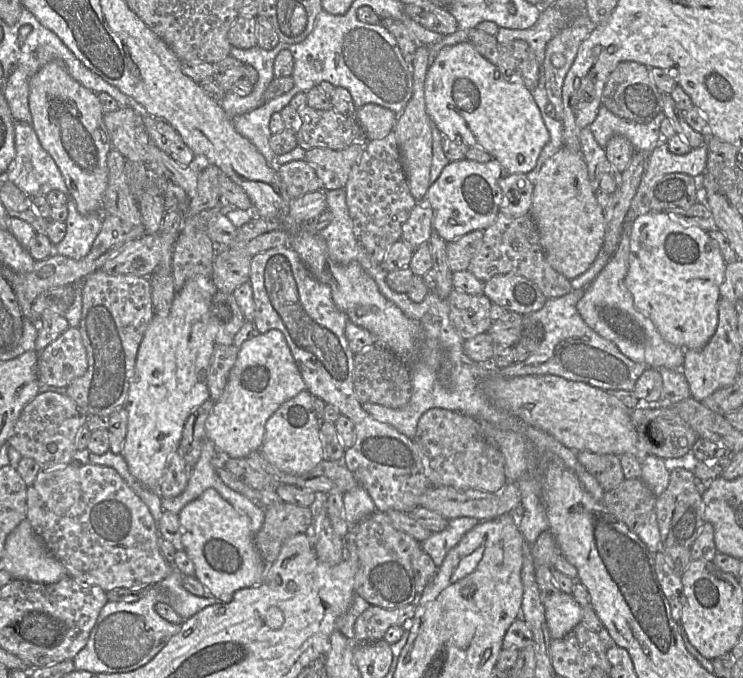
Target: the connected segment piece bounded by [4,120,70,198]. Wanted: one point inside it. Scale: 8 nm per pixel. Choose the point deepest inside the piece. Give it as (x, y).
(33, 170)

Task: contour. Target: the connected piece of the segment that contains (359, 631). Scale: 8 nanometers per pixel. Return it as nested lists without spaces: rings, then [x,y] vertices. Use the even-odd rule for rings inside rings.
[[[415,603],[396,609],[370,605],[355,621],[353,642],[372,643],[383,639],[391,626],[403,626],[404,623],[409,623],[414,616],[415,608]]]

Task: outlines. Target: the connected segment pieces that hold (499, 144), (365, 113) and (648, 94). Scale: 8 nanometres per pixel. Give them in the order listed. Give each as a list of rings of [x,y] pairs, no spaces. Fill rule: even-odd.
[[[463,41],[451,46],[446,46],[434,59],[426,76],[425,104],[426,111],[430,119],[435,122],[438,129],[445,135],[445,137],[451,139],[461,138],[468,146],[484,149],[485,151],[489,152],[494,159],[497,159],[500,162],[503,167],[504,174],[506,175],[515,173],[527,174],[533,170],[537,164],[541,151],[550,140],[549,131],[543,121],[540,109],[534,99],[534,96],[532,95],[532,92],[523,84],[509,80],[496,65],[480,54],[470,41]]]
[[[373,103],[358,108],[355,118],[363,127],[369,141],[385,138],[394,130],[398,120],[392,110]]]
[[[636,61],[620,62],[611,72],[602,95],[602,104],[616,116],[639,124],[651,122],[663,109],[662,93],[654,83],[650,68]]]

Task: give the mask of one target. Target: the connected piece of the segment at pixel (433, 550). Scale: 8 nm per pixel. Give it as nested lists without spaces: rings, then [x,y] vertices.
[[[471,517],[451,519],[443,531],[433,532],[429,538],[421,542],[422,550],[432,558],[438,568],[448,552],[478,523],[478,519]]]

